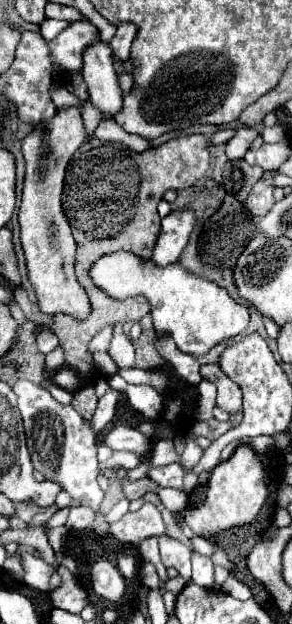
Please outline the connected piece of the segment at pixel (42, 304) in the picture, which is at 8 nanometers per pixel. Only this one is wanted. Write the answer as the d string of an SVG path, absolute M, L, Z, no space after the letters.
M61 108L51 120L45 120L43 124L37 124L27 138L23 140L23 156L27 162L27 176L23 186L23 202L19 208L19 224L21 224L21 244L27 260L29 270L29 282L35 288L39 308L45 314L69 314L73 318L85 320L91 312L87 292L77 282L75 276L75 252L77 244L71 232L71 224L63 212L61 206L61 194L63 194L63 178L65 168L73 156L73 152L87 142L89 138L99 140L115 140L127 144L135 152L143 152L149 148L149 140L141 136L131 136L123 132L123 128L115 120L103 120L91 136L87 136L81 108Z

